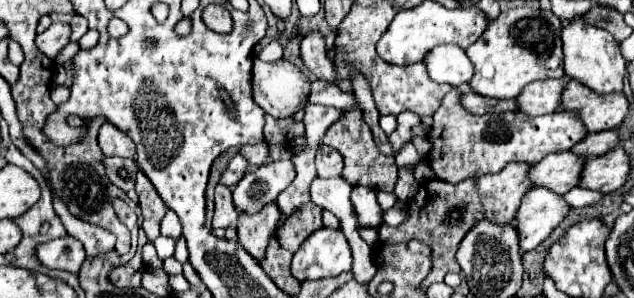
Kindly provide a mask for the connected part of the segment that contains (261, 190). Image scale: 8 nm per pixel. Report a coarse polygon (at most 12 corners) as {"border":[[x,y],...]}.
{"border":[[268,162],[232,190],[238,212],[260,208],[288,188],[296,168]]}

